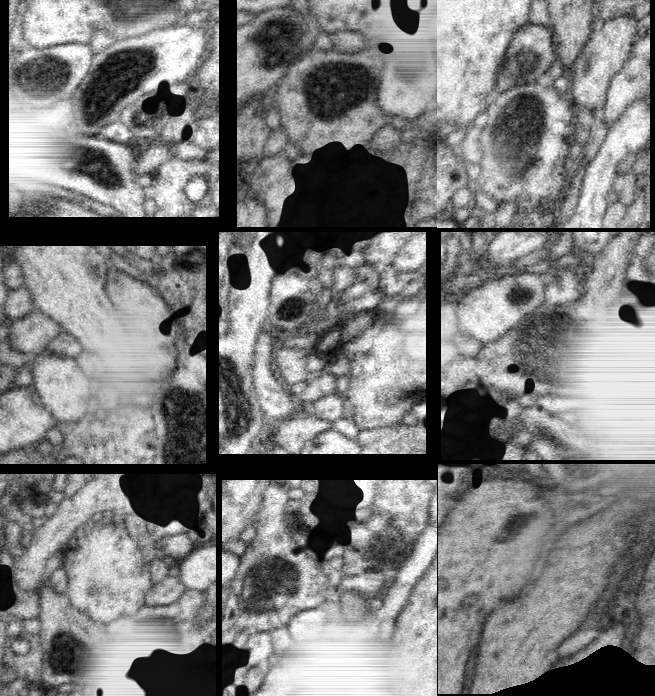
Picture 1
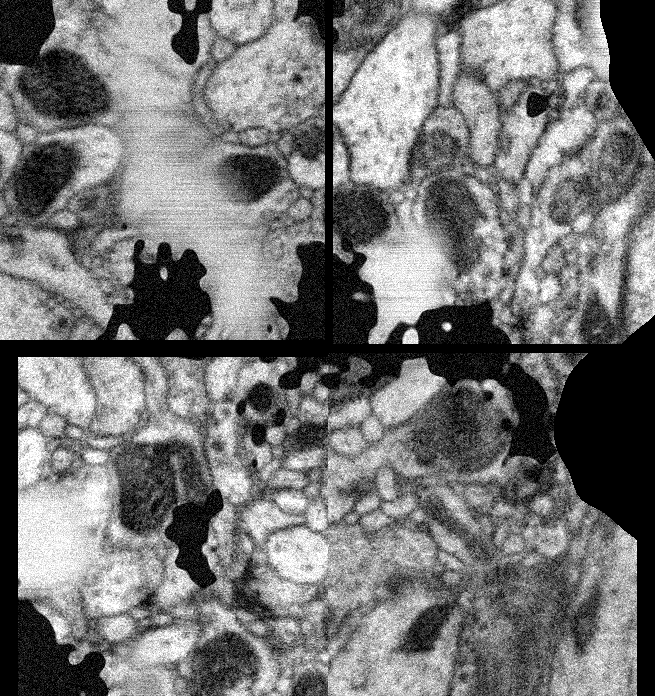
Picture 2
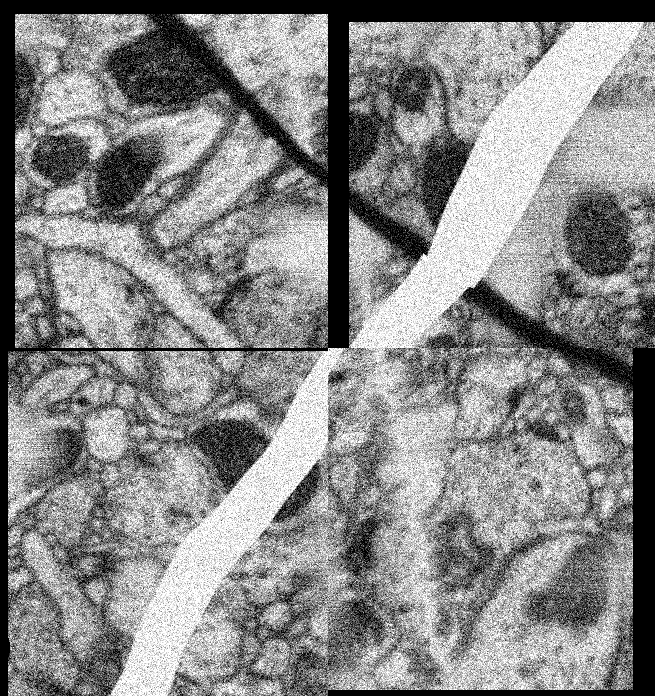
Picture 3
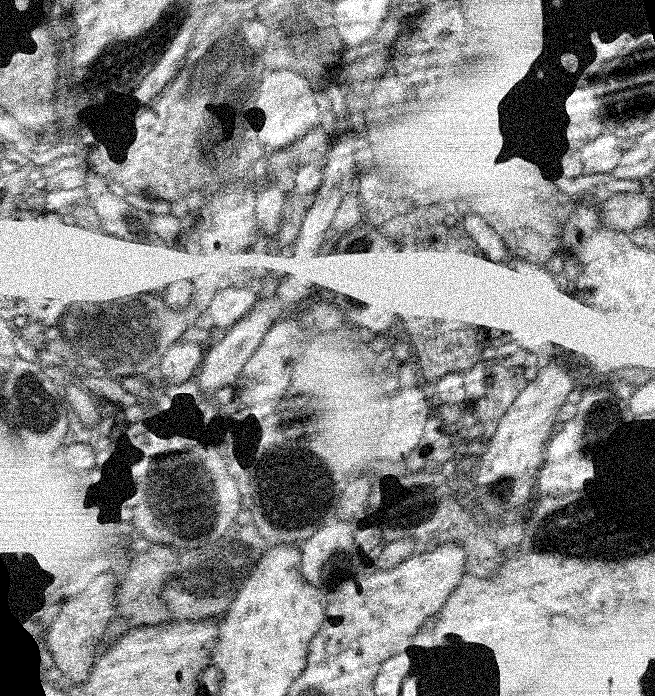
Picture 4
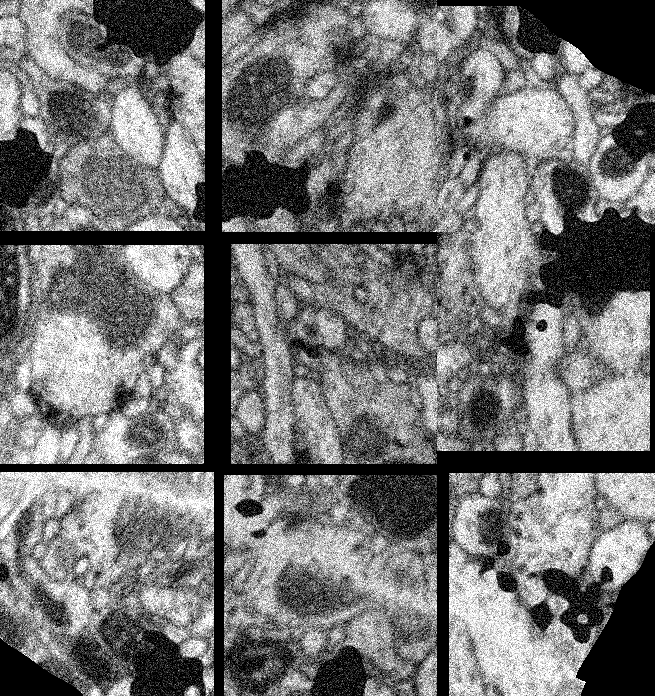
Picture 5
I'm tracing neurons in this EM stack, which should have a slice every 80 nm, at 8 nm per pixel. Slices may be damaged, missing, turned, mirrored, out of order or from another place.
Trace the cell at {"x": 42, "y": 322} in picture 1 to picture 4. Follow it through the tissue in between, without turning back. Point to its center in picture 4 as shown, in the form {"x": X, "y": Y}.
{"x": 654, "y": 145}

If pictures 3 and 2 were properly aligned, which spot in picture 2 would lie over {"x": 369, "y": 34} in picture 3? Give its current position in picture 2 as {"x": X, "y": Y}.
{"x": 268, "y": 93}

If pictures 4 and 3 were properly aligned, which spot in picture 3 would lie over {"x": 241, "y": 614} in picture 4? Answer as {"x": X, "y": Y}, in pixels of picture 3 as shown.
{"x": 514, "y": 69}

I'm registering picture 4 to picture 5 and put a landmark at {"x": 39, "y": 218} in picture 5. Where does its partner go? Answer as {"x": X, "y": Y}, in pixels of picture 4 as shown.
{"x": 216, "y": 25}

